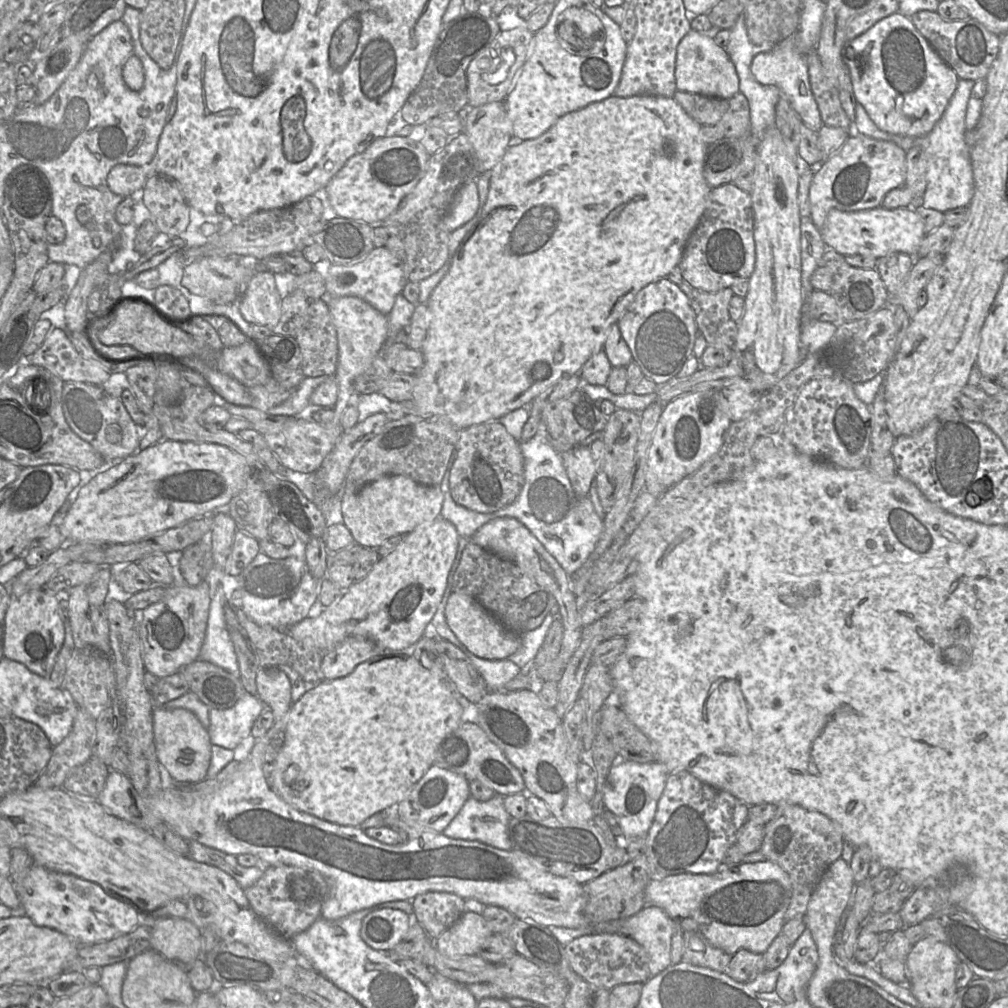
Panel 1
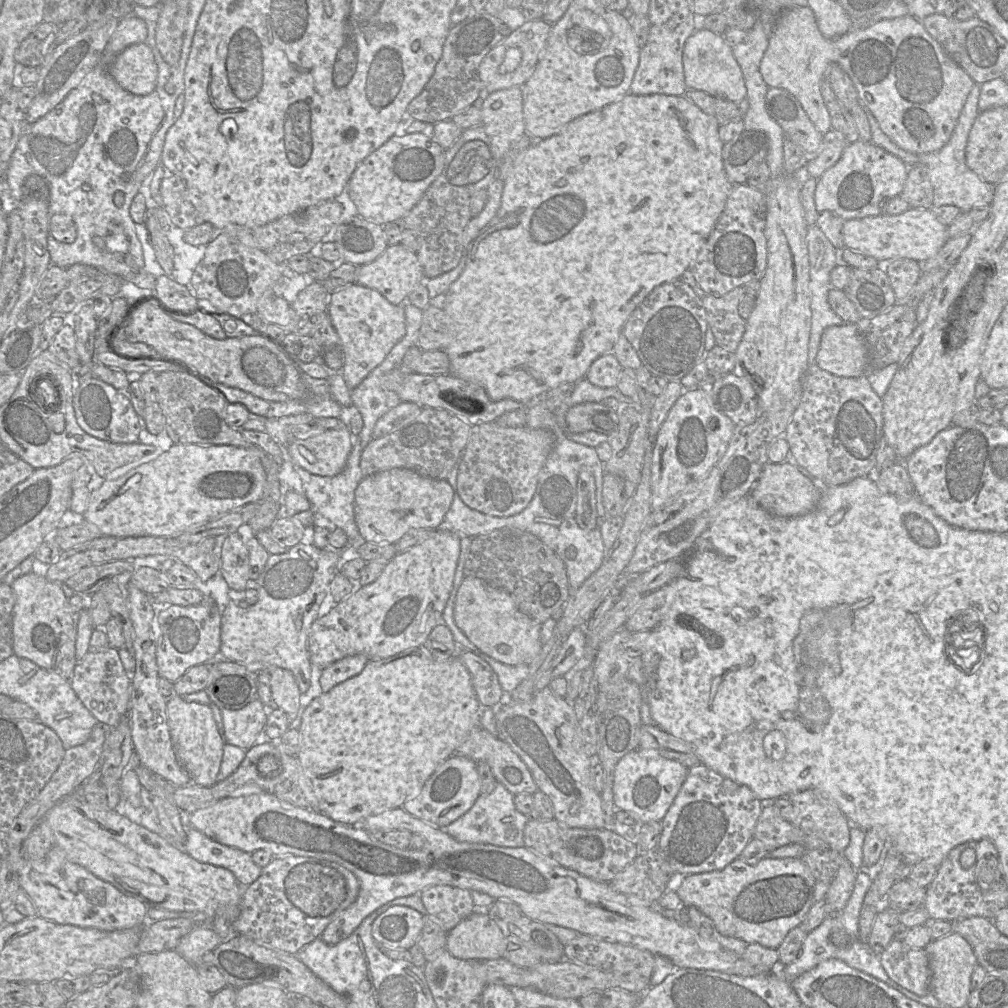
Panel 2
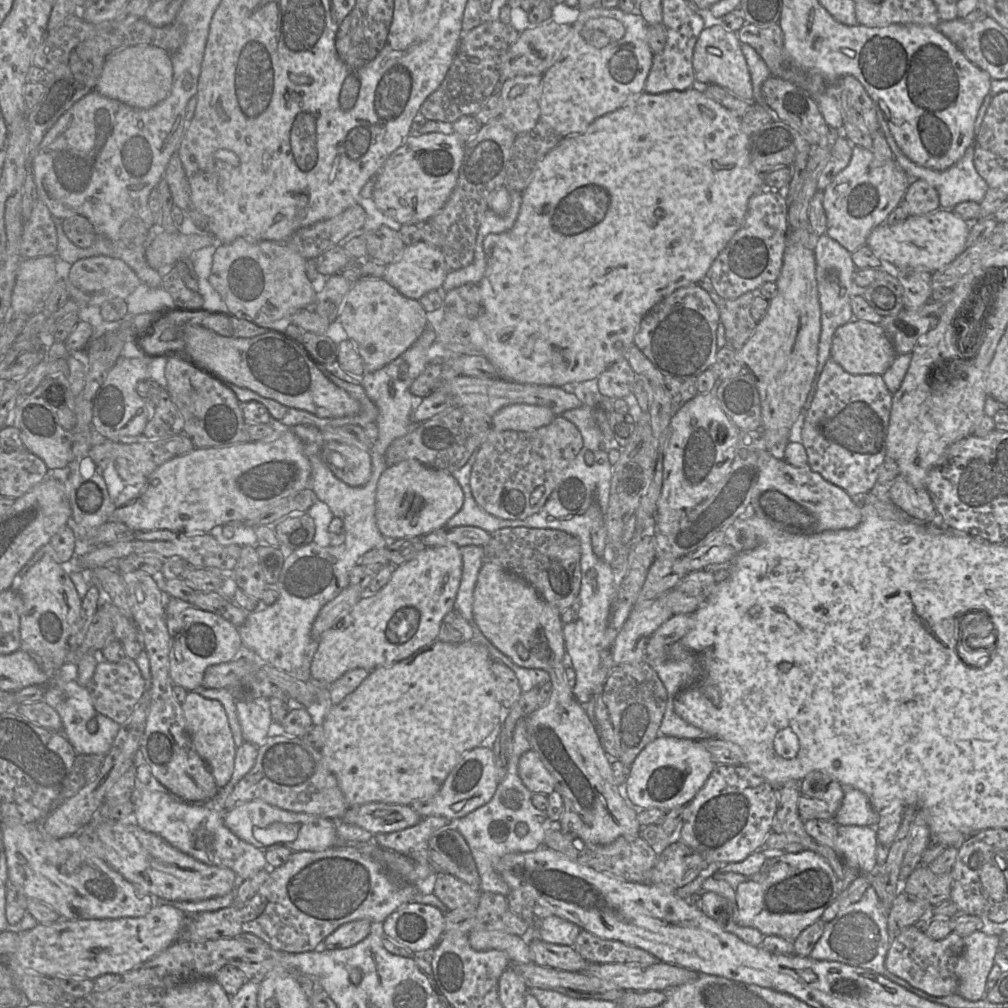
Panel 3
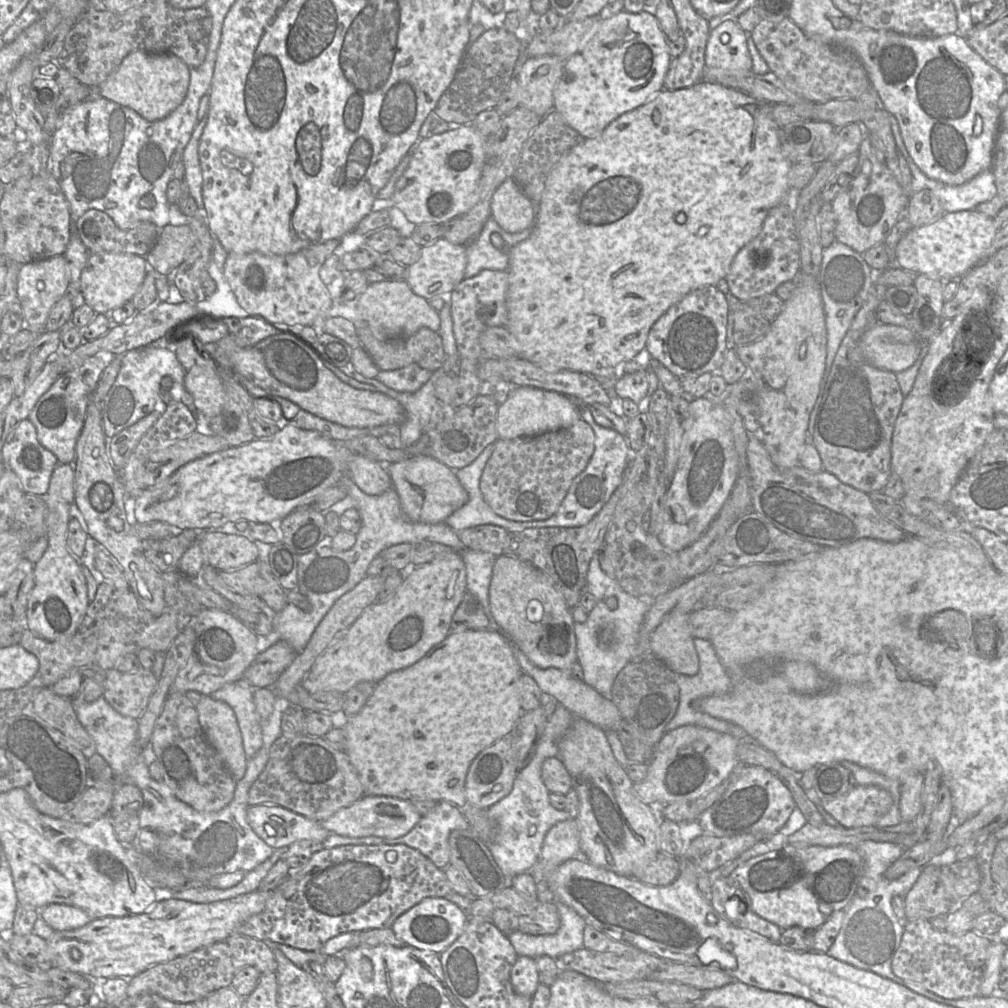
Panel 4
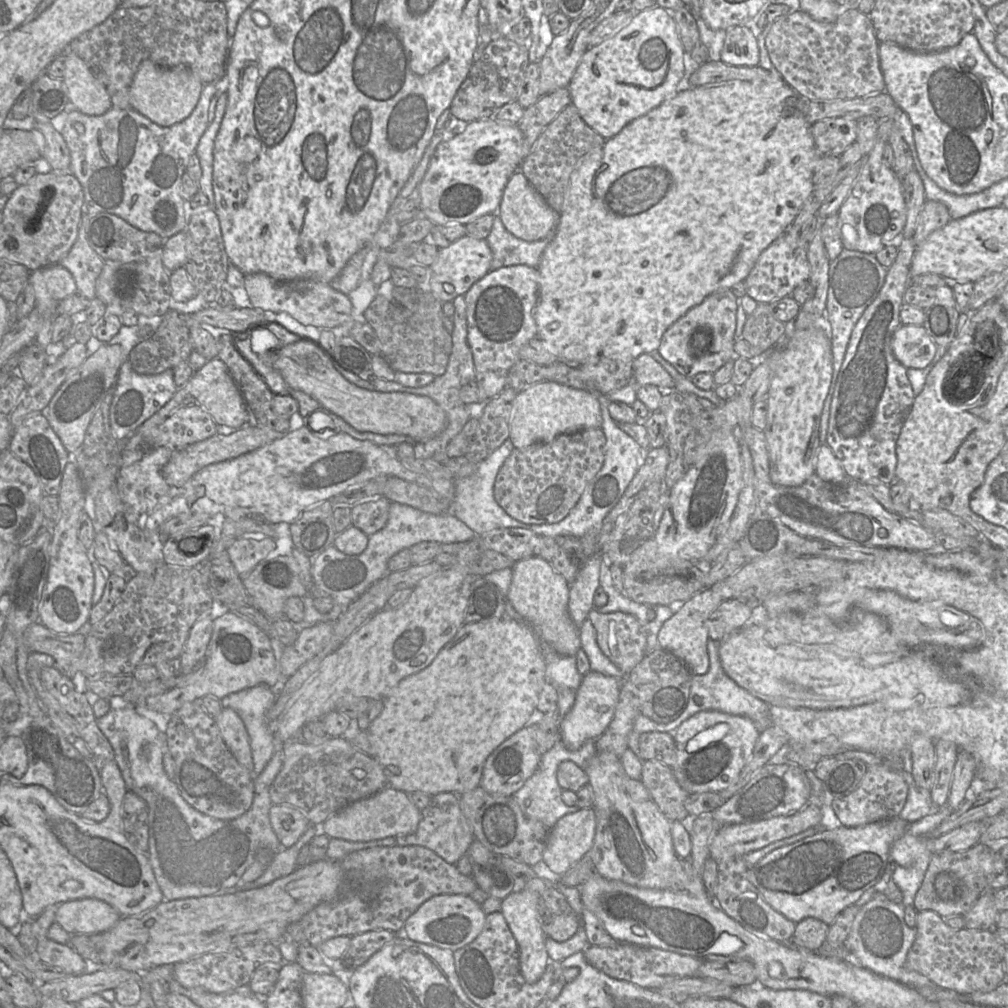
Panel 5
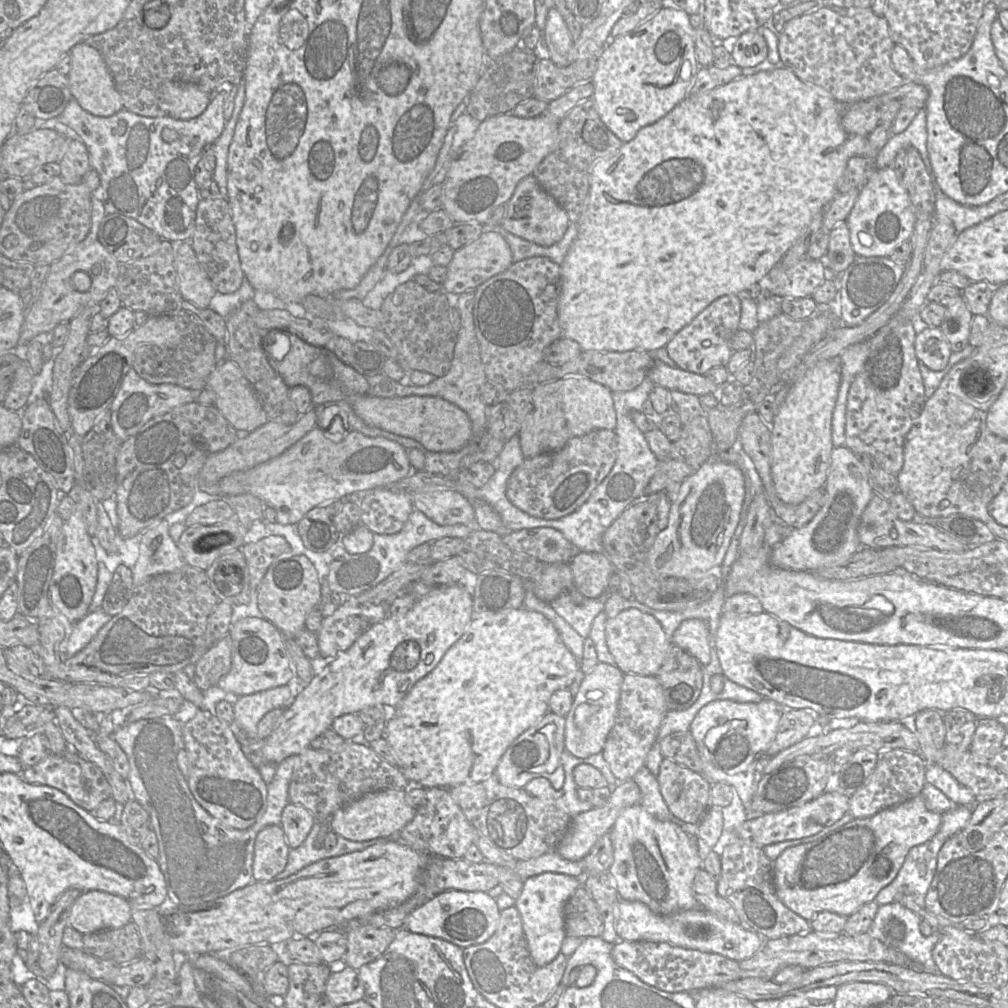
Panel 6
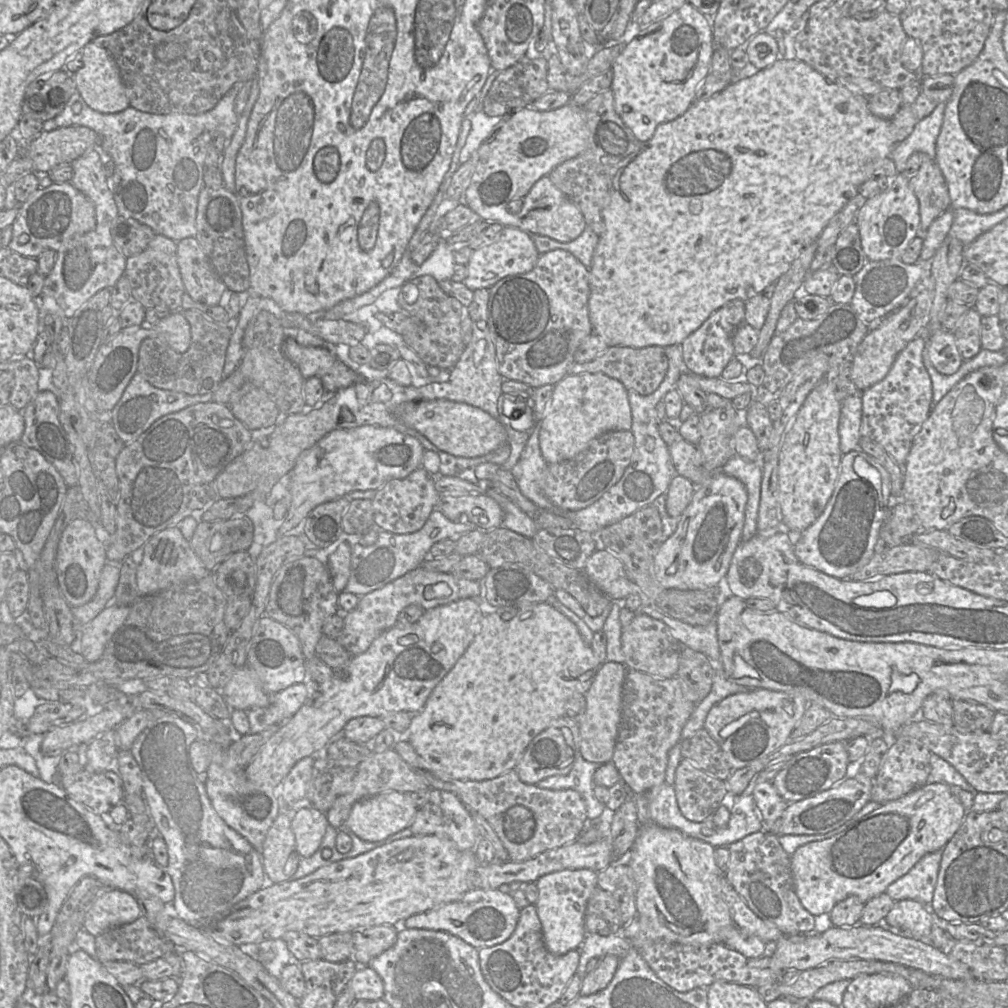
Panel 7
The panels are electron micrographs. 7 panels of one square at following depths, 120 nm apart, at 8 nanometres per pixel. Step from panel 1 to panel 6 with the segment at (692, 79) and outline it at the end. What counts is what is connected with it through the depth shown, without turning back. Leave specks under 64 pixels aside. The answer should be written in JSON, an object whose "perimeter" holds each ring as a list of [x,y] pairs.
{"perimeter":[[[747,31],[729,43],[733,64],[752,68],[767,59],[768,48],[765,39],[757,31]]]}

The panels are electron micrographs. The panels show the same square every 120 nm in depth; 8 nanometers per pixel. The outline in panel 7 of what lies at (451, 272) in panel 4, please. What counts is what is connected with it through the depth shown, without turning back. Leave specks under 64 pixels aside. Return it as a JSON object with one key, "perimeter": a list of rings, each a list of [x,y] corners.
{"perimeter":[[[505,226],[495,241],[473,250],[467,264],[468,275],[462,283],[472,291],[481,288],[489,289],[507,276],[529,272],[536,265],[539,256],[540,254],[528,232],[513,226]]]}

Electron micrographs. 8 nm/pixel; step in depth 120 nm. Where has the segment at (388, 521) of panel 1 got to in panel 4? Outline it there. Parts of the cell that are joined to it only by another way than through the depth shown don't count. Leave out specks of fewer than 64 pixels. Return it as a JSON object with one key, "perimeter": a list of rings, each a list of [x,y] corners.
{"perimeter":[[[418,455],[397,463],[387,463],[387,469],[403,513],[414,522],[436,524],[445,520],[468,501],[456,471],[429,455]]]}

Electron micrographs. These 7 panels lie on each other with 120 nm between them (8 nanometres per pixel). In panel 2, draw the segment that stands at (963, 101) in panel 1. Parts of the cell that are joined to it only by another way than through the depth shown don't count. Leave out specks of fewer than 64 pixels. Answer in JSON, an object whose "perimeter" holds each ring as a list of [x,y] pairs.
{"perimeter":[[[975,83],[958,117],[957,124],[948,140],[940,150],[930,153],[911,153],[897,146],[880,128],[875,117],[868,111],[866,116],[870,125],[871,141],[885,151],[901,159],[907,166],[921,164],[927,168],[933,188],[933,206],[956,206],[963,212],[973,207],[989,205],[994,197],[994,185],[975,174],[966,163],[965,149],[970,129],[979,114],[978,100],[980,84]]]}

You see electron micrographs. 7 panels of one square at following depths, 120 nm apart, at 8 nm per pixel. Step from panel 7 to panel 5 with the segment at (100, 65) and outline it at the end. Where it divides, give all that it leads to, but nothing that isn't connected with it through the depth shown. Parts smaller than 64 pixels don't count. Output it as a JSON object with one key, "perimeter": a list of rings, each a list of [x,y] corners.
{"perimeter":[[[69,49],[64,56],[63,81],[69,101],[76,110],[90,116],[100,116],[112,108],[106,88],[92,74],[86,63]]]}

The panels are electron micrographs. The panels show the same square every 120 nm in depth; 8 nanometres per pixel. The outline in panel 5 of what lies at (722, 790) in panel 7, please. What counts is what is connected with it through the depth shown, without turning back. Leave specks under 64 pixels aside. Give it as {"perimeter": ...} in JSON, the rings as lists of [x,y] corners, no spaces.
{"perimeter":[[[659,760],[643,761],[641,781],[670,821],[682,821],[689,815],[685,801],[690,794],[679,785],[670,766]]]}

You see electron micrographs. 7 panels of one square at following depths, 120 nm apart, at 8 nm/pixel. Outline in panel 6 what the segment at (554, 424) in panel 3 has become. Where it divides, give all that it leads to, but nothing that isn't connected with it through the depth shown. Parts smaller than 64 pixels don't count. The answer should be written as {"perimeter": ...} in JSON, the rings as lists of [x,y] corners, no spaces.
{"perimeter":[[[594,430],[571,438],[560,450],[525,458],[508,479],[507,498],[534,517],[558,519],[567,516],[585,503],[610,473],[617,458],[617,443],[614,430]]]}

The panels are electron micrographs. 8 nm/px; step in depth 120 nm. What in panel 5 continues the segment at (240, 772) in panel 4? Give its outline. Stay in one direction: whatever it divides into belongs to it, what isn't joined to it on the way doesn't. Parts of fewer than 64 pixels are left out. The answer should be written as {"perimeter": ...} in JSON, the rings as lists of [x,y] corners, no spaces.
{"perimeter":[[[223,707],[222,711],[215,716],[215,721],[227,747],[236,760],[252,772],[254,764],[250,738],[240,716],[234,709]]]}

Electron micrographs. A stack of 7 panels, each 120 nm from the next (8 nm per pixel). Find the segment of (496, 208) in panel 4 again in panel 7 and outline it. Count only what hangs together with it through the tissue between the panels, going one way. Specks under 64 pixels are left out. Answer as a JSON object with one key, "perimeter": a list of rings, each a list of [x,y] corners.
{"perimeter":[[[543,176],[534,183],[523,198],[522,208],[517,214],[518,221],[507,226],[519,228],[529,234],[544,235],[560,242],[576,239],[587,227],[579,208],[551,182],[548,176]]]}

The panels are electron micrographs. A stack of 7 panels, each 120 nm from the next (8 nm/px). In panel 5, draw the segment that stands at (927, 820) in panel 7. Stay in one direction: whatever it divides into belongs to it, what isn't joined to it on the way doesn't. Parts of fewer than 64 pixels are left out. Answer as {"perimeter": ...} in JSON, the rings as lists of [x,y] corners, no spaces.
{"perimeter":[[[896,816],[857,827],[842,825],[833,830],[825,830],[770,852],[749,868],[747,878],[764,900],[787,919],[799,923],[805,918],[816,918],[830,925],[846,907],[855,904],[865,891],[882,879],[890,848],[906,833],[908,826],[909,822]]]}

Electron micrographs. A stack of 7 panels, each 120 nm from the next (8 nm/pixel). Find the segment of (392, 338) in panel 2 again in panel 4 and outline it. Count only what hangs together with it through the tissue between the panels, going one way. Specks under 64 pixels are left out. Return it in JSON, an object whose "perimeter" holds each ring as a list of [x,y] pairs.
{"perimeter":[[[387,279],[369,283],[357,301],[358,316],[374,335],[386,338],[408,336],[421,328],[439,331],[440,317],[429,301],[416,295],[405,280]]]}

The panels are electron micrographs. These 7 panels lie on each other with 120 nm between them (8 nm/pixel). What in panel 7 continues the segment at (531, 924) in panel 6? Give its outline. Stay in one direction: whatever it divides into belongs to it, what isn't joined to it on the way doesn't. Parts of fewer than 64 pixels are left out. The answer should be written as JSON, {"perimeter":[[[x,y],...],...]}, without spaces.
{"perimeter":[[[565,869],[549,873],[536,881],[538,898],[535,902],[542,925],[543,940],[547,950],[562,955],[579,949],[587,935],[584,915],[588,900],[597,888],[598,872],[590,869]]]}

